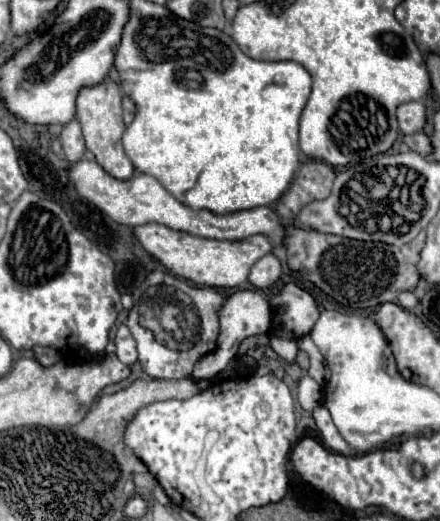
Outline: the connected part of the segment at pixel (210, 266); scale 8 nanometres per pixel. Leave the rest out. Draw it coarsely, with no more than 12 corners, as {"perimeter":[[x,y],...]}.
{"perimeter":[[162,224],[134,228],[170,272],[238,288],[272,252],[266,236],[208,240]]}

